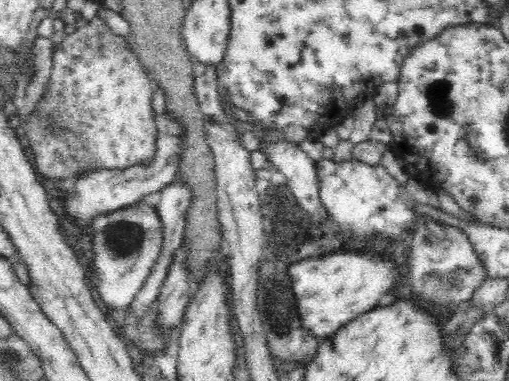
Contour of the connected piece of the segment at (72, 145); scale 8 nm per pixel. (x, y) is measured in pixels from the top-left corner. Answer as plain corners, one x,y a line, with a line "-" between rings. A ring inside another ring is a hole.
95,16
93,20
80,22
77,30
65,37
54,53
50,80
44,95
29,118
27,136
31,141
30,152
42,177
63,179
71,174
79,174
85,167
115,168
147,161
153,154
157,129
155,125
155,108
153,108
153,91
155,82
147,72
143,61
131,47
131,42
123,35
115,33
105,17
-
57,110
65,128
67,140
47,138
42,125
38,123
39,114

